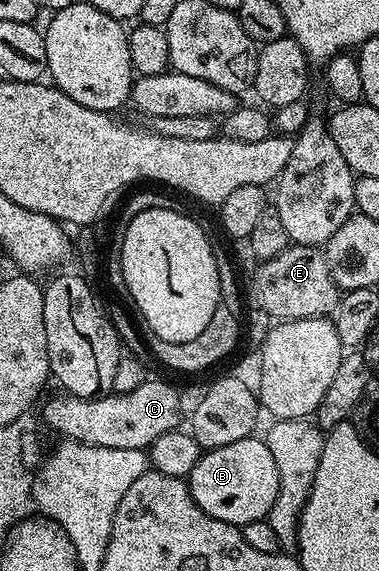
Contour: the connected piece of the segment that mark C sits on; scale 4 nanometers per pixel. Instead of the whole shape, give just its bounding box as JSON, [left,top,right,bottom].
[43,377,183,449]

